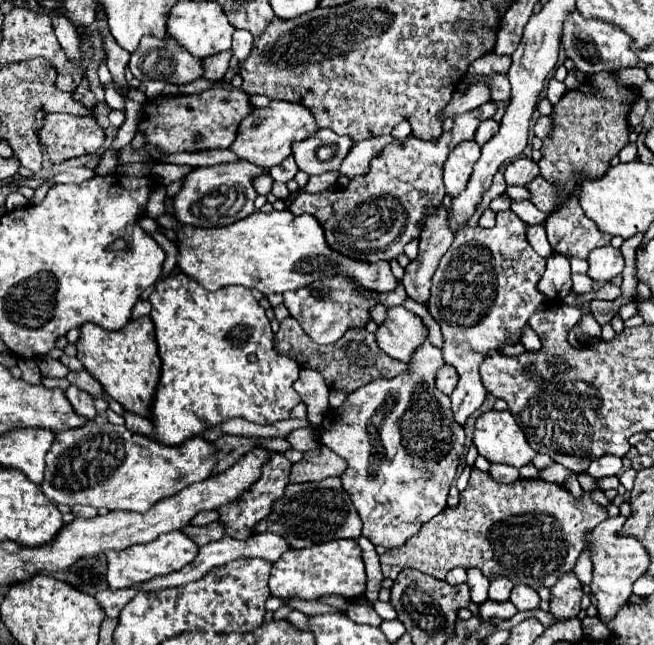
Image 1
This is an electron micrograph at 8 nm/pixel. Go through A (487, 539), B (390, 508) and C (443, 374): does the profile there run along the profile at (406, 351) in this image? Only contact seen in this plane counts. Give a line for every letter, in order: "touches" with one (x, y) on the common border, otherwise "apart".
A: apart
B: touches (416, 350)
C: apart

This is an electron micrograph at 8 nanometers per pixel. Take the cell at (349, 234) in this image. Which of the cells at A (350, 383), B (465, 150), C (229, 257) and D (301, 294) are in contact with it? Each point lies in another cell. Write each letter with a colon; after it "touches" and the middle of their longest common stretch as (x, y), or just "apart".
A: apart
B: touches (446, 159)
C: touches (326, 241)
D: apart

